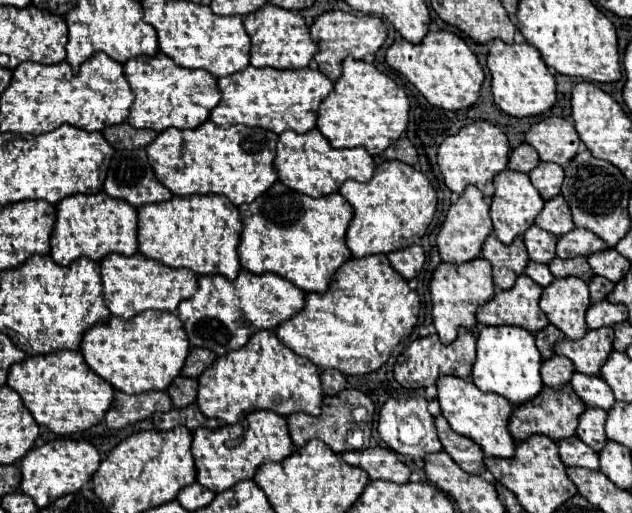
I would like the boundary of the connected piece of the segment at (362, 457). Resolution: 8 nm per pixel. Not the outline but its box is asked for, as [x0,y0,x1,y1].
[341,448,411,484]

